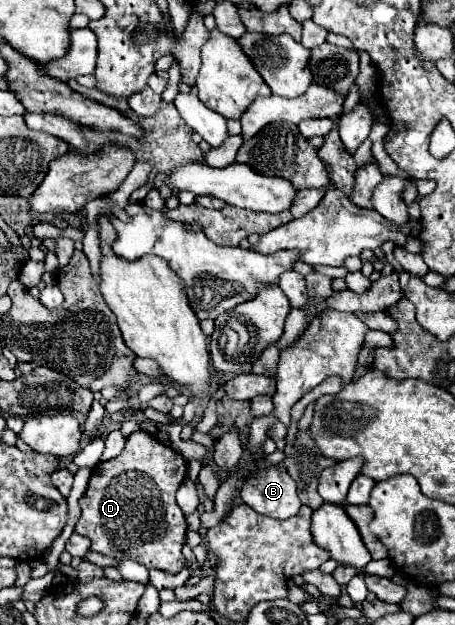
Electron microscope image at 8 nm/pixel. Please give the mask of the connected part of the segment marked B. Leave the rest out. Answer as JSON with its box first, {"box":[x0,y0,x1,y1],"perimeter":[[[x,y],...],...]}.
{"box":[241,465,301,519],"perimeter":[[[283,465],[265,467],[263,471],[259,469],[251,473],[241,487],[241,499],[257,513],[275,519],[293,517],[301,507],[297,483],[289,477]]]}

